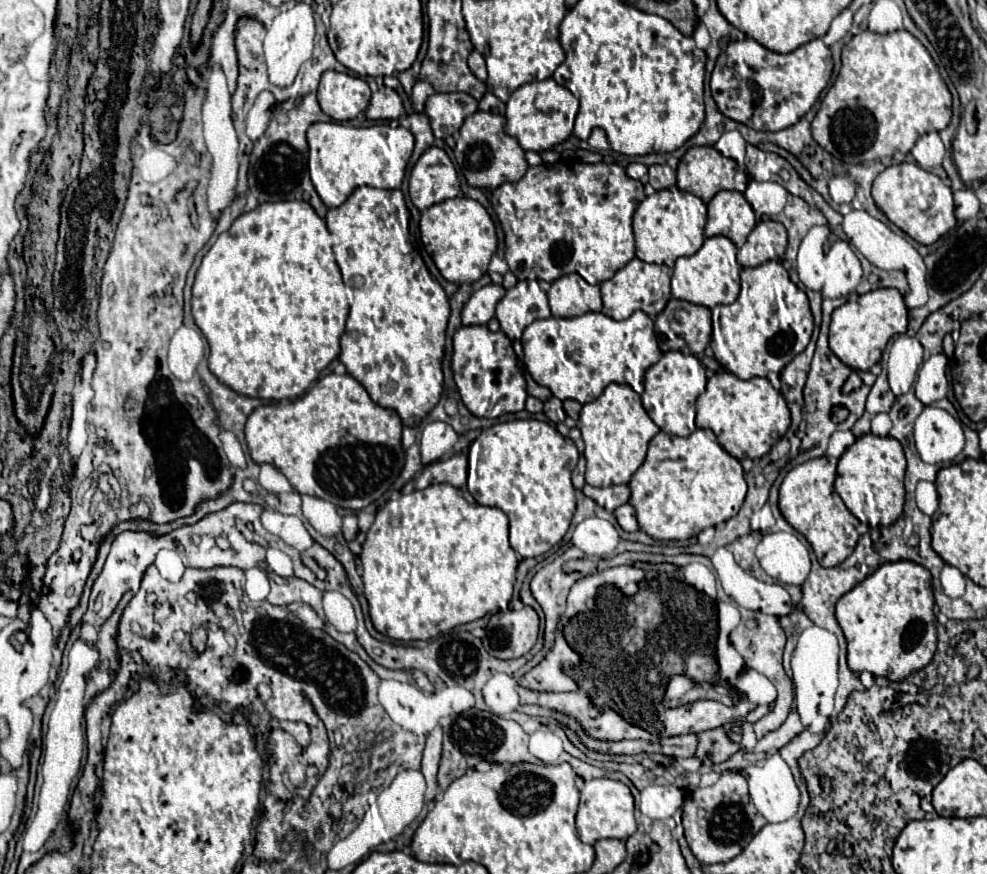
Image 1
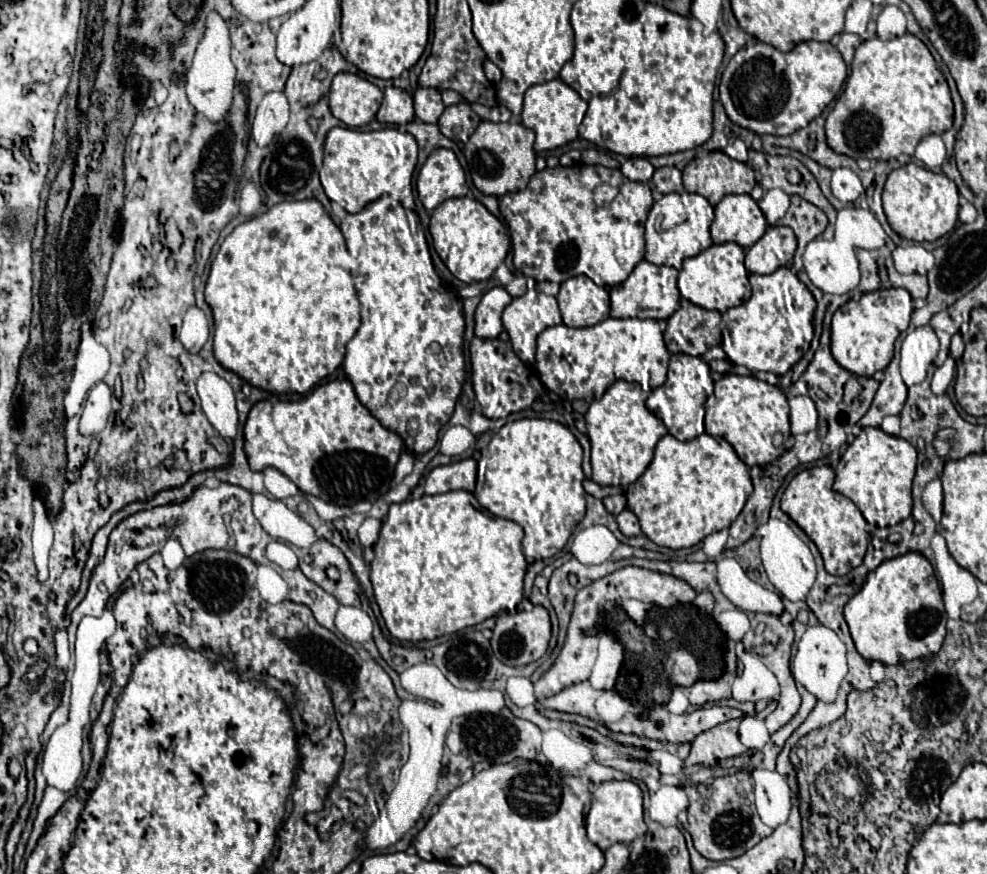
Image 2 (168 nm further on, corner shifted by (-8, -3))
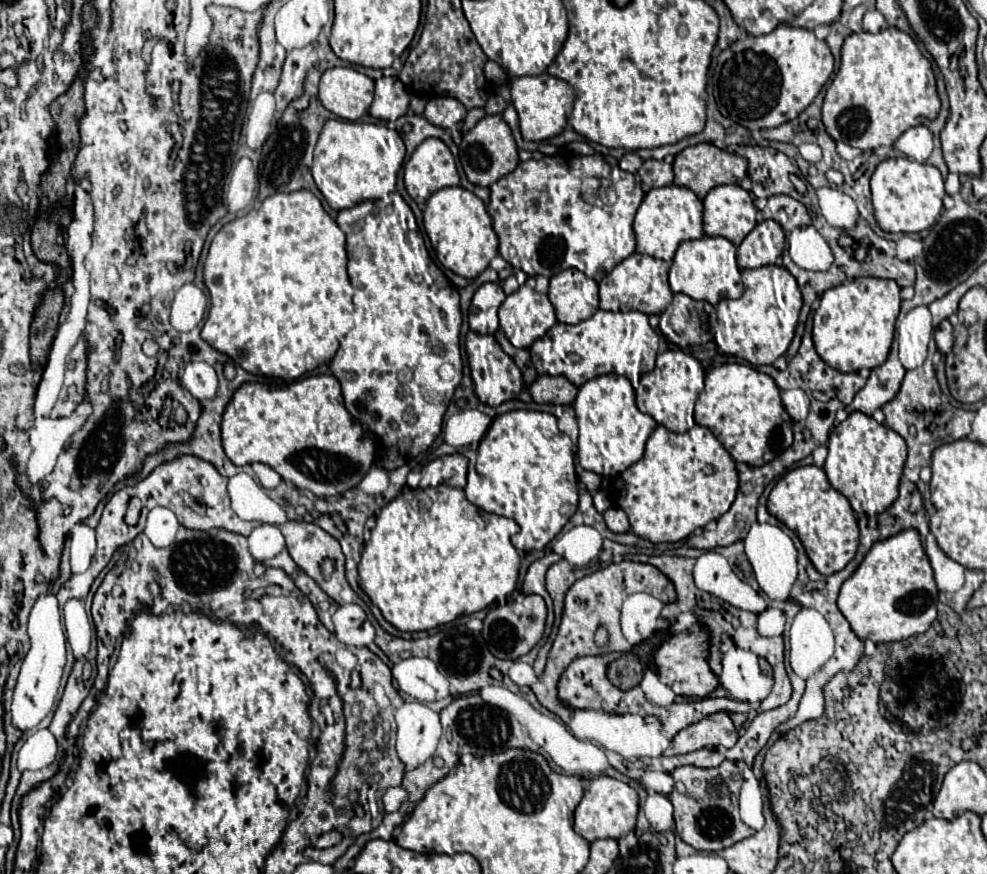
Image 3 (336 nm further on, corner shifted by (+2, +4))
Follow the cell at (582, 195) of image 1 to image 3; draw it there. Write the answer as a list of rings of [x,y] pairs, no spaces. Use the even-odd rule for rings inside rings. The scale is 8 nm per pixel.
[[[566,151],[566,153],[558,153],[558,155],[544,155],[540,161],[534,161],[534,159],[524,161],[512,173],[498,179],[490,187],[490,191],[492,191],[492,195],[490,195],[488,213],[494,221],[494,231],[500,239],[500,255],[514,269],[522,269],[530,277],[534,277],[534,275],[552,277],[568,267],[574,267],[574,269],[580,269],[590,279],[594,279],[596,283],[600,283],[602,277],[606,277],[606,273],[610,273],[620,261],[630,257],[636,249],[632,223],[634,223],[634,215],[642,203],[644,191],[640,189],[640,183],[636,181],[636,177],[632,173],[622,171],[618,165],[610,165],[600,153],[582,157],[582,155]],[[584,177],[610,179],[614,183],[618,201],[614,205],[604,205],[604,207],[586,203],[580,195],[580,183]]]

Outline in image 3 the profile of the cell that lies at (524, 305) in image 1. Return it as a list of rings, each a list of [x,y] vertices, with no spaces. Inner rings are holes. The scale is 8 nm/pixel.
[[[520,269],[516,271],[516,277],[520,279],[520,289],[512,295],[506,297],[506,301],[502,303],[500,311],[498,311],[498,317],[500,317],[500,329],[504,331],[506,339],[518,347],[518,349],[530,349],[530,345],[536,341],[536,339],[542,339],[546,335],[546,331],[556,325],[556,313],[554,313],[554,307],[552,303],[548,301],[546,295],[542,293],[536,293],[532,289],[532,279],[522,273]]]

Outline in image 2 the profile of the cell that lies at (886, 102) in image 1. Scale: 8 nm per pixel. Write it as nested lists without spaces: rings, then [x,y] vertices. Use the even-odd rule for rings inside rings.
[[[908,32],[892,40],[870,38],[856,48],[846,88],[838,98],[834,110],[826,118],[826,142],[834,152],[850,156],[854,160],[888,160],[898,158],[900,154],[912,156],[924,136],[944,134],[952,128],[952,120],[954,106],[948,82],[920,38]]]

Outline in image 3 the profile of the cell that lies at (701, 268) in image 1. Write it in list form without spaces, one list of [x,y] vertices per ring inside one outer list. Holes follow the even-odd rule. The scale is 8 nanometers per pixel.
[[[702,237],[696,241],[684,241],[670,269],[670,287],[674,293],[686,293],[692,299],[708,301],[710,305],[718,305],[722,299],[738,299],[744,293],[744,285],[740,279],[740,269],[736,263],[736,245],[732,245],[724,237]]]

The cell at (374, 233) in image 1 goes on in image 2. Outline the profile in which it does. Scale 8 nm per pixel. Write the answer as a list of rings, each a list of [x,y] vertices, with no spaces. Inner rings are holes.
[[[390,196],[366,204],[356,214],[346,214],[340,222],[350,252],[350,272],[362,304],[362,324],[348,342],[344,372],[354,384],[358,400],[382,422],[382,426],[398,432],[414,456],[428,452],[436,444],[438,430],[452,416],[454,404],[464,382],[464,314],[462,300],[456,290],[442,284],[434,270],[426,235],[419,216],[404,210]]]

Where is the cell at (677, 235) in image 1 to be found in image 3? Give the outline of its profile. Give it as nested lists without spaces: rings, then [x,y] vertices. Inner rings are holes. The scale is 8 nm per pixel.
[[[678,185],[650,189],[644,195],[642,205],[638,207],[638,213],[634,219],[634,233],[636,233],[636,253],[672,261],[682,241],[700,239],[704,235],[702,201],[690,189],[678,187]]]

